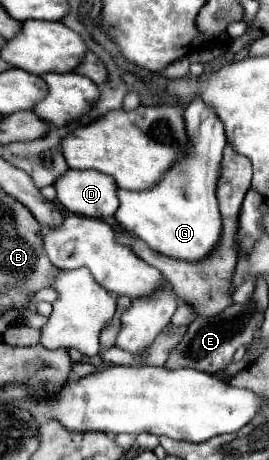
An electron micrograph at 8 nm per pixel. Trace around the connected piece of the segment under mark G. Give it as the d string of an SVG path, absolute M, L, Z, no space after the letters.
M201 99L189 103L189 107L185 109L185 131L189 139L187 151L171 165L171 169L161 177L159 183L155 183L149 191L117 191L119 209L115 213L115 221L123 231L131 233L137 239L143 239L157 253L183 261L199 261L217 245L221 235L221 215L217 207L215 187L221 169L221 153L227 141L223 135L223 123L219 123L217 115L211 111L211 107L201 103Z

